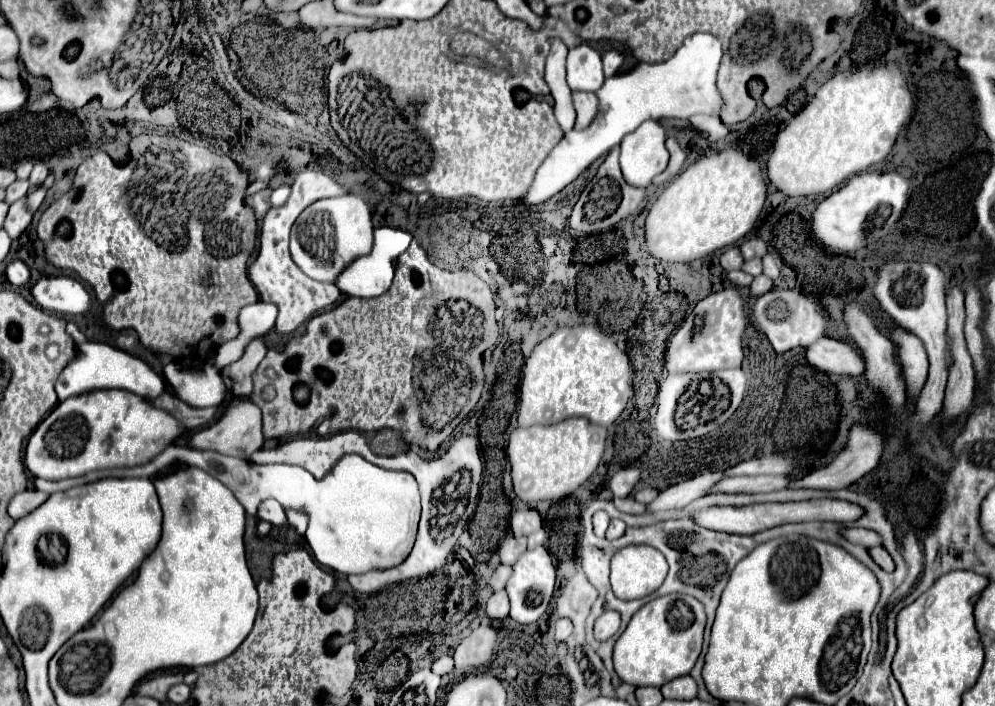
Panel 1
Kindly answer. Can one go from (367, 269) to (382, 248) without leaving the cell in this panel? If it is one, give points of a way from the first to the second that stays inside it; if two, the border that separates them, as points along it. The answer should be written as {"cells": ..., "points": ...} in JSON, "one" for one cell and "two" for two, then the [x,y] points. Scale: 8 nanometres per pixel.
{"cells":"one","points":[[379,260]]}

